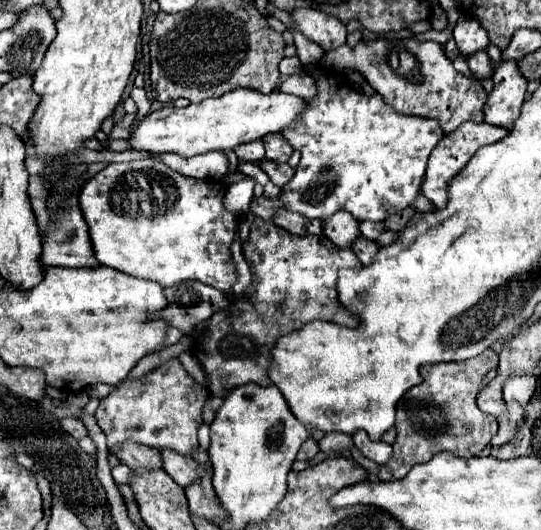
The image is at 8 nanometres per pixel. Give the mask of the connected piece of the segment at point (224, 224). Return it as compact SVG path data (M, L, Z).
M146 158L126 164L108 164L82 186L78 202L90 230L94 256L102 266L110 266L162 286L174 286L184 280L200 280L226 294L236 282L230 244L238 228L238 218L222 208L222 192L224 186L220 182L186 178L158 158Z

